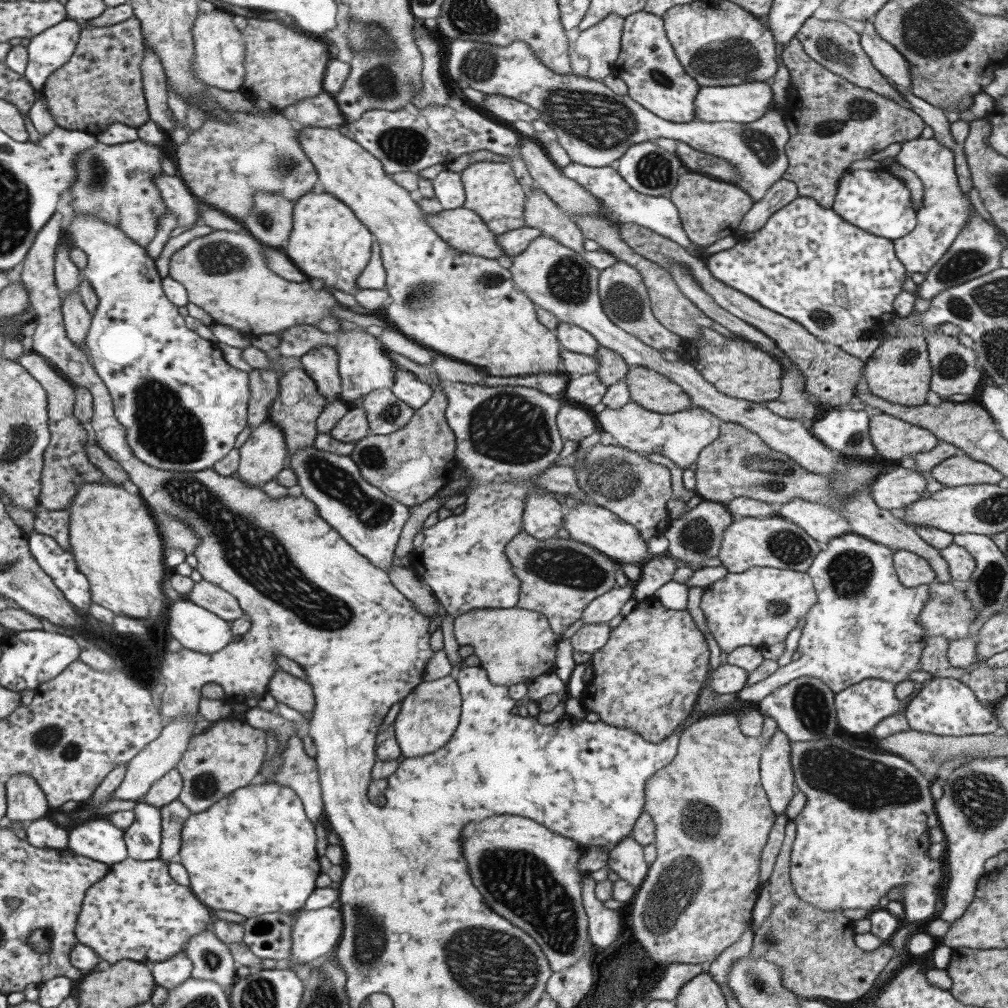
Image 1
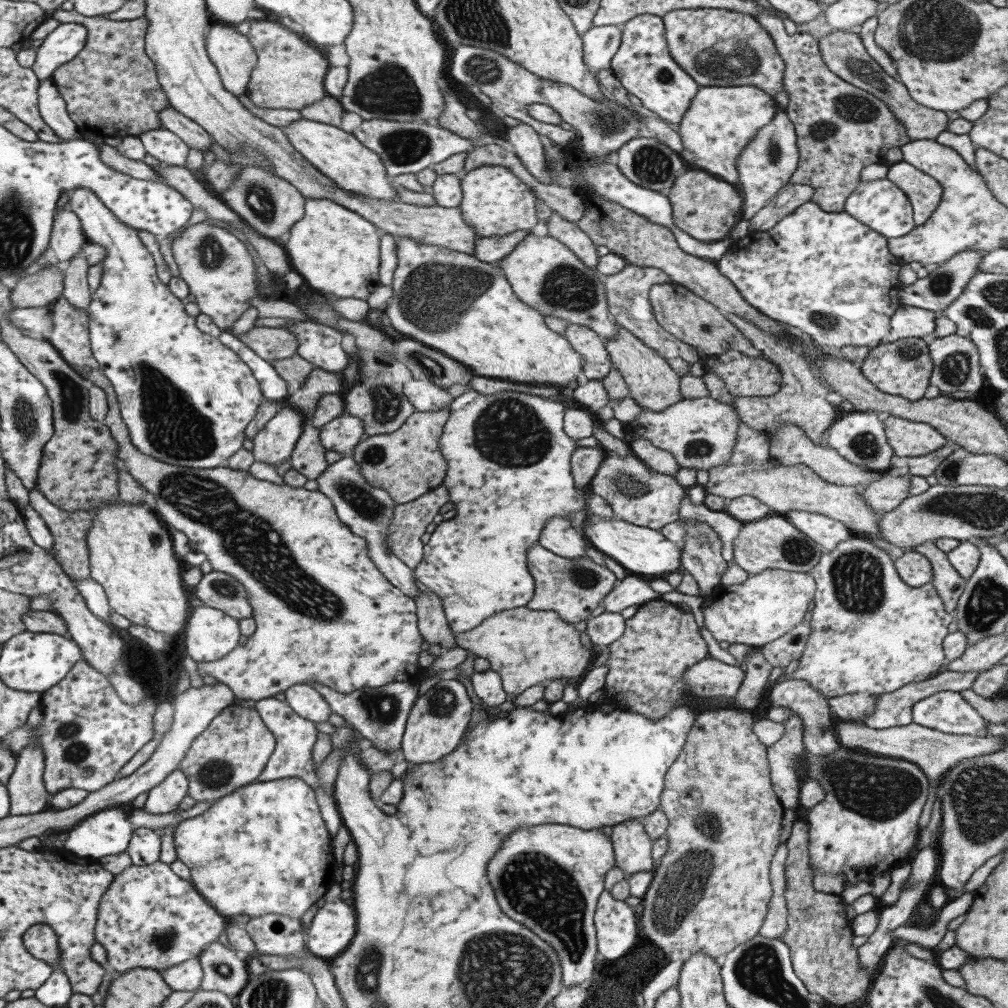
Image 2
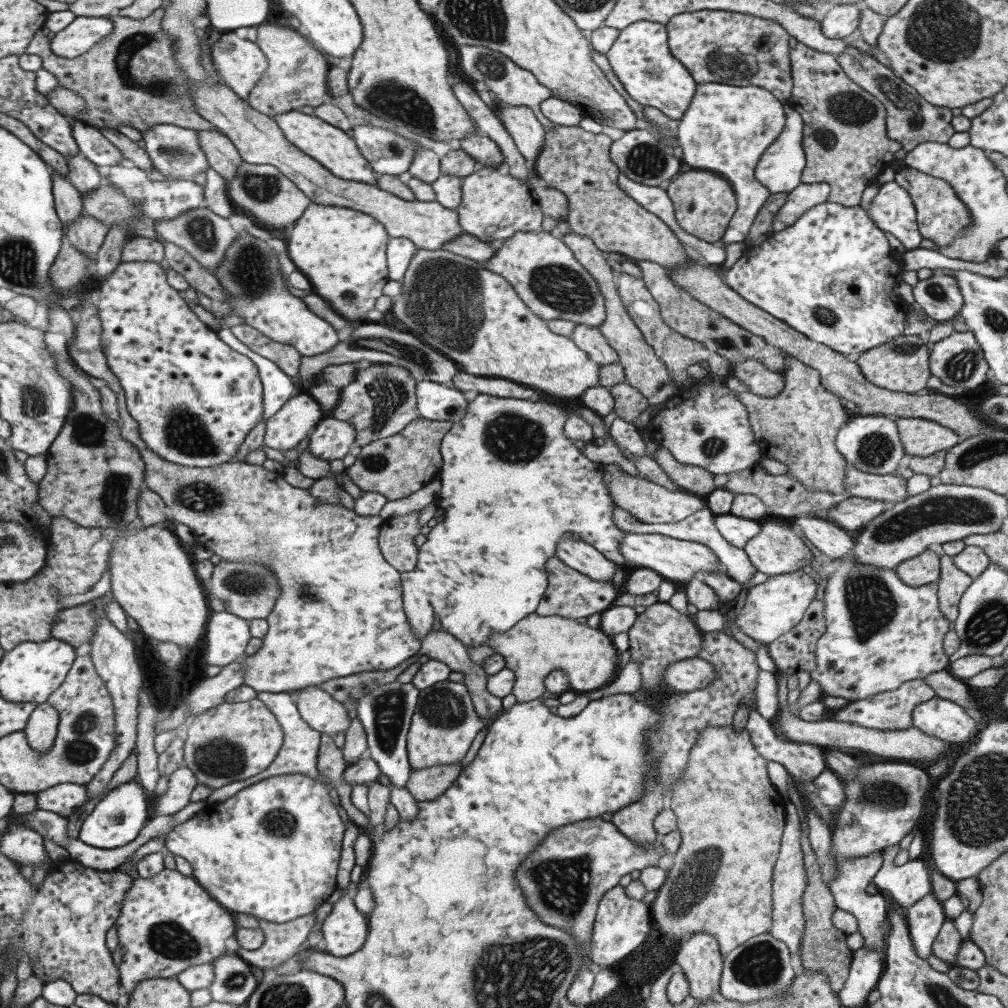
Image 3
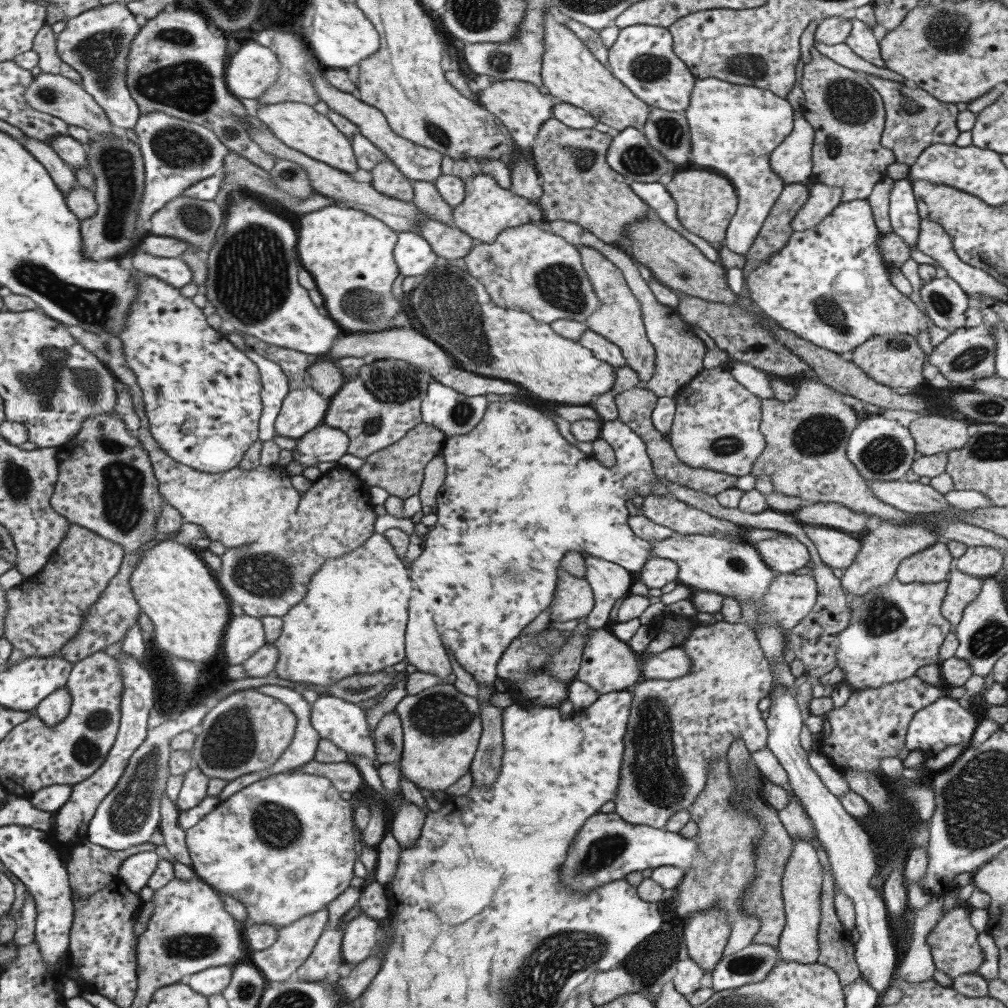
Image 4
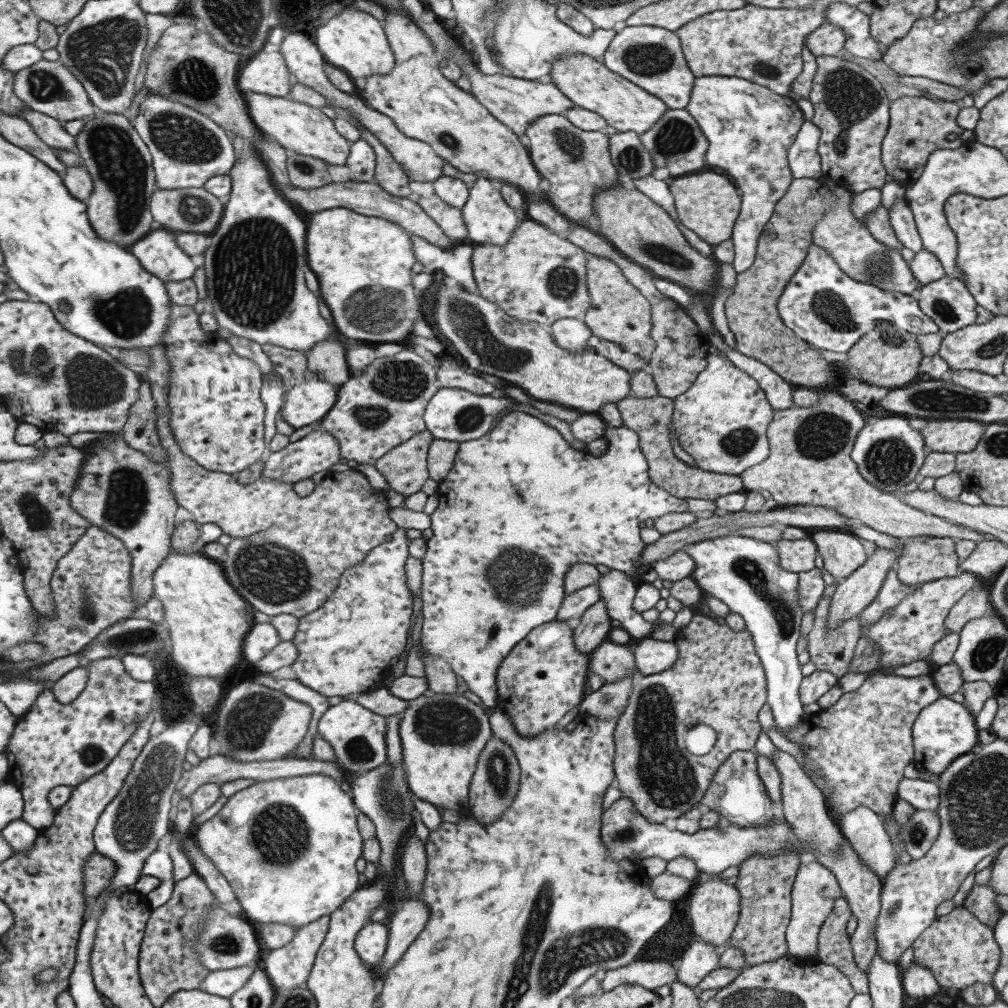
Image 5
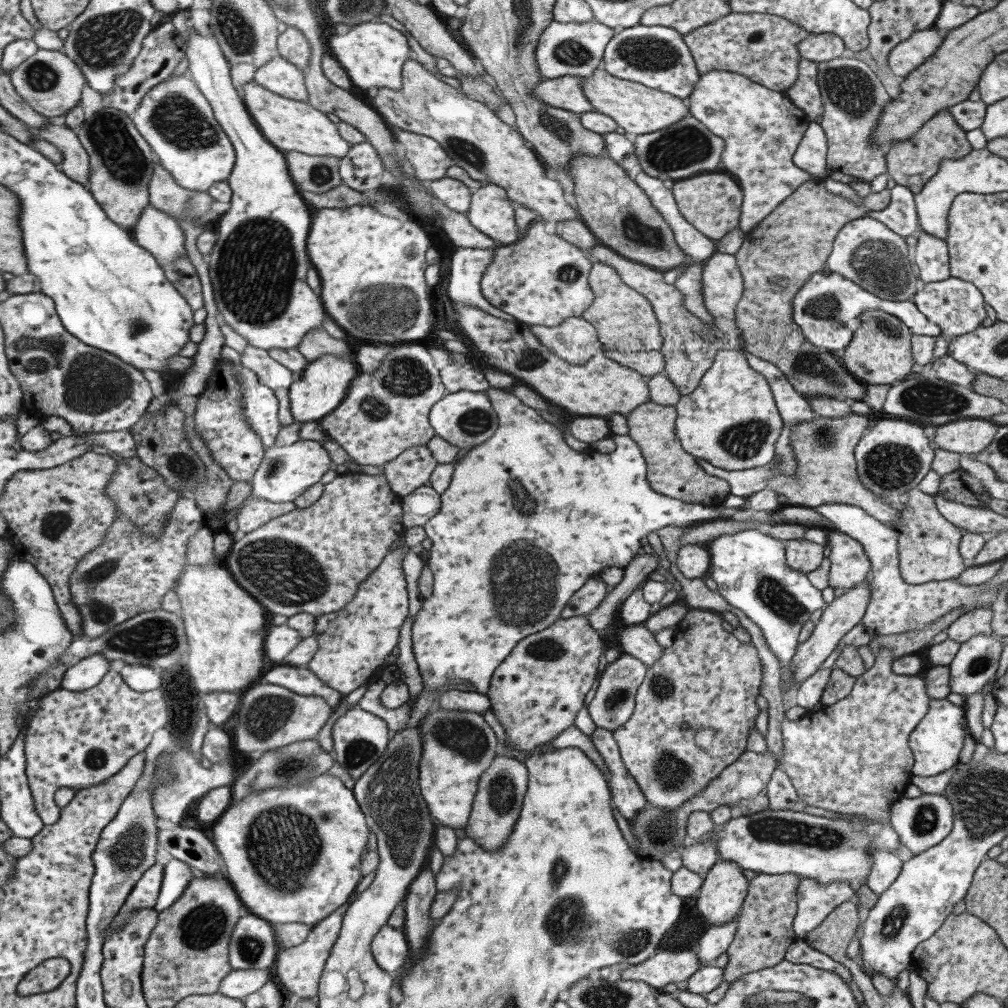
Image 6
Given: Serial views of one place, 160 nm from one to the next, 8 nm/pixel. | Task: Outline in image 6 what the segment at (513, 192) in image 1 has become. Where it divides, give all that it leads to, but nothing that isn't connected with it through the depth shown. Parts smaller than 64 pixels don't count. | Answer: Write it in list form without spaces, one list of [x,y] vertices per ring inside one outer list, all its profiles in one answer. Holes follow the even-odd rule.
[[[487,183],[472,193],[472,207],[468,217],[475,228],[503,245],[516,243],[520,237],[514,204],[505,188],[496,184]]]

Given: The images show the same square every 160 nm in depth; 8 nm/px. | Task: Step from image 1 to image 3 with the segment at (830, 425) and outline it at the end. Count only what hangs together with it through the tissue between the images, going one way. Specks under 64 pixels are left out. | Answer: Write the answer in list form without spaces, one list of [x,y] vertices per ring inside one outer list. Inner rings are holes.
[[[860,415],[846,421],[836,432],[834,443],[847,465],[869,474],[893,474],[905,456],[895,418],[884,415]]]

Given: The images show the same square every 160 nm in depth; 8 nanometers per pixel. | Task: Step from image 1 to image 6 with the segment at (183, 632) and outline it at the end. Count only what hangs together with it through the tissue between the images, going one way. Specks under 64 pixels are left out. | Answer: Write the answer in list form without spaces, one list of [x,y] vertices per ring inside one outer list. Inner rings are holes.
[[[271,626],[269,628],[269,637],[267,637],[265,648],[266,655],[271,665],[278,665],[285,660],[302,641],[299,636],[299,630],[291,626]]]

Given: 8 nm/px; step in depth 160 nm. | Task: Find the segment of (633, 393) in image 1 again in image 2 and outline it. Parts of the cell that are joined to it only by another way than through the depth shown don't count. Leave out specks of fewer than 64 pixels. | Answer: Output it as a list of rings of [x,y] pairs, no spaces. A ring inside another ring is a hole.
[[[616,322],[614,323],[616,325],[616,333],[614,337],[604,341],[604,347],[608,352],[612,366],[625,381],[629,390],[629,397],[641,408],[649,409],[653,412],[659,412],[683,399],[678,391],[680,376],[667,365],[666,359],[657,355],[654,350],[651,350],[636,336],[633,336],[631,332],[623,329]]]

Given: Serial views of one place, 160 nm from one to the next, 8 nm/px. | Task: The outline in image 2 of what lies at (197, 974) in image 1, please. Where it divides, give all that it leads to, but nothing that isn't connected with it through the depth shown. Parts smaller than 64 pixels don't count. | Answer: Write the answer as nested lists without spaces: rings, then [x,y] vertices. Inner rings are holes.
[[[226,942],[210,944],[199,960],[204,971],[202,990],[224,992],[236,999],[247,988],[251,976],[247,970],[248,958]]]

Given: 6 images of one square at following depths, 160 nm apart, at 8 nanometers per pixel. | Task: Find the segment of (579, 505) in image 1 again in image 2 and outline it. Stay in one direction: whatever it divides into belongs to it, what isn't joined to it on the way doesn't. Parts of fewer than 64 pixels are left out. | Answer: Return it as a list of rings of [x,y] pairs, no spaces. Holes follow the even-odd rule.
[[[591,515],[584,520],[583,537],[597,551],[613,559],[625,572],[632,574],[668,574],[679,571],[679,557],[681,557],[681,543],[669,542],[659,531],[651,528],[636,526],[623,520],[603,519]]]

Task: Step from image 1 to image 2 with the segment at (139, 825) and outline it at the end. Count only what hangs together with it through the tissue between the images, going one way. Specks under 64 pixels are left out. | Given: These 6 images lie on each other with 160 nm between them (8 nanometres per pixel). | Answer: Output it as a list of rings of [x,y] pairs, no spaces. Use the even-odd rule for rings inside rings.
[[[136,828],[128,851],[135,865],[155,864],[162,853],[162,835],[156,829]]]

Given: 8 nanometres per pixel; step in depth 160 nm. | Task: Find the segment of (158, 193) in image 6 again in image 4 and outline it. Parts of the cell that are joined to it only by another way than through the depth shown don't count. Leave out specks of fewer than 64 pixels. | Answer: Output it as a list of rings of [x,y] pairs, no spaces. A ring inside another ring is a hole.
[[[183,194],[176,199],[172,199],[171,203],[165,204],[160,211],[157,211],[152,216],[150,232],[157,236],[186,240],[192,248],[198,247],[200,253],[206,256],[211,252],[212,246],[216,243],[217,232],[219,232],[224,219],[225,210],[221,209],[217,202],[191,198]]]

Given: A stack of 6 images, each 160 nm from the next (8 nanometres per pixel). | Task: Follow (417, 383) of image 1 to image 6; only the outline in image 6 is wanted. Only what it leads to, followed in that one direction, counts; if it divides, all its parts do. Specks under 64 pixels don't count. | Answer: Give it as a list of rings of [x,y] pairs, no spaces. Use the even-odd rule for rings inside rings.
[[[460,390],[451,392],[432,408],[430,420],[436,435],[466,451],[487,442],[499,428],[500,416],[487,392]]]

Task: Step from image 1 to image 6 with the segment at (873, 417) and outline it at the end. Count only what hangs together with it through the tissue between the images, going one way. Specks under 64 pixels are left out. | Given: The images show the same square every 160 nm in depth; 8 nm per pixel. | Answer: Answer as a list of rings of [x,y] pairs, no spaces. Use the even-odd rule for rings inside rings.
[[[988,419],[956,420],[936,426],[934,442],[937,448],[971,456],[991,444],[996,427]]]

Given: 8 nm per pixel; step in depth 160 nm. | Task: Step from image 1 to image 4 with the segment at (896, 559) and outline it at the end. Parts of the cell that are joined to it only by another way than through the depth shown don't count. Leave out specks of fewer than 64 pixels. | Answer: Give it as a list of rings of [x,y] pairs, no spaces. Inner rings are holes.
[[[940,540],[935,541],[925,550],[901,560],[894,578],[903,584],[945,581],[945,576],[953,565],[953,559],[947,549],[946,544]]]

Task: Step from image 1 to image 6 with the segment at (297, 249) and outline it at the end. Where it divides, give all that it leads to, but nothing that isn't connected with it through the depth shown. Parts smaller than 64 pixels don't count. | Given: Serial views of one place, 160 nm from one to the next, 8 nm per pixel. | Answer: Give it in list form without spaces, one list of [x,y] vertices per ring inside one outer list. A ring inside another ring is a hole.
[[[367,204],[352,205],[340,208],[319,209],[312,219],[310,235],[308,238],[308,250],[315,268],[319,270],[323,278],[323,304],[327,308],[327,314],[347,334],[355,334],[363,340],[381,340],[381,342],[399,342],[399,340],[425,340],[433,332],[433,324],[437,324],[437,312],[429,304],[433,304],[433,288],[429,288],[429,281],[426,280],[426,271],[429,264],[429,246],[431,238],[429,232],[425,232],[425,224],[417,223],[416,219],[407,215],[398,215],[387,209],[379,210]],[[399,344],[399,348],[395,346],[377,372],[357,375],[344,402],[331,415],[319,420],[330,436],[357,464],[367,466],[370,464],[382,468],[410,448],[429,444],[436,435],[436,429],[430,420],[432,408],[446,397],[450,387],[443,381],[440,370],[435,366],[435,360],[427,349],[425,346],[419,348],[403,344]]]

